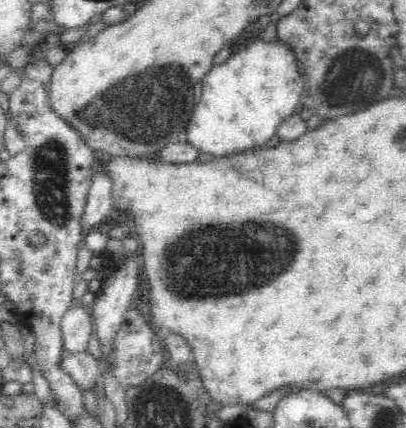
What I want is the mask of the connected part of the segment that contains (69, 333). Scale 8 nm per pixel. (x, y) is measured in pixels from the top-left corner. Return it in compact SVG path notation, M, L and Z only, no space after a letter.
M80 302L70 305L61 321L62 335L65 348L69 352L84 352L94 332L94 323L91 310Z

